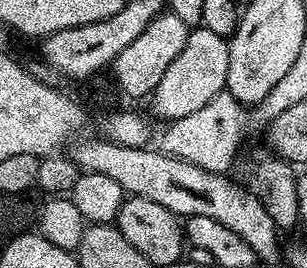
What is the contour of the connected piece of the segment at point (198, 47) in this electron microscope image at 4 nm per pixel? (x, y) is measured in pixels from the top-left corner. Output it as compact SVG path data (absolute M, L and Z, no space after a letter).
M195 28L190 31L185 40L185 48L177 52L176 58L165 68L165 76L161 76L161 84L149 95L151 110L159 118L164 118L164 123L176 122L181 116L193 116L193 112L208 106L212 100L224 93L227 88L227 77L229 76L229 48L228 39L217 36L216 33L204 28Z

